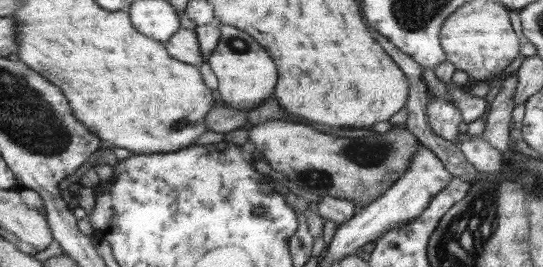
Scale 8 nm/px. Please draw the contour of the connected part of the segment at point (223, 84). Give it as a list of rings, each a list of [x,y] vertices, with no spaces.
[[[216,18],[212,23],[220,30],[219,44],[206,63],[219,80],[218,91],[221,94],[221,104],[247,112],[257,109],[259,105],[265,104],[269,96],[273,96],[273,88],[277,84],[275,62],[249,34],[239,32],[234,26],[221,24]]]

